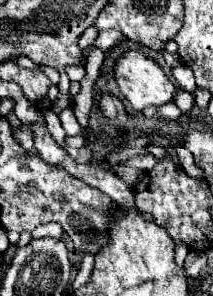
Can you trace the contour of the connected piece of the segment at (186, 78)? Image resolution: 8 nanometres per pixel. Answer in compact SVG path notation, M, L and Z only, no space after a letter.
M181 64L181 66L173 68L173 78L175 78L177 84L179 84L181 88L185 88L187 92L195 92L197 84L195 84L195 76L193 76L193 72L191 72L189 66Z

